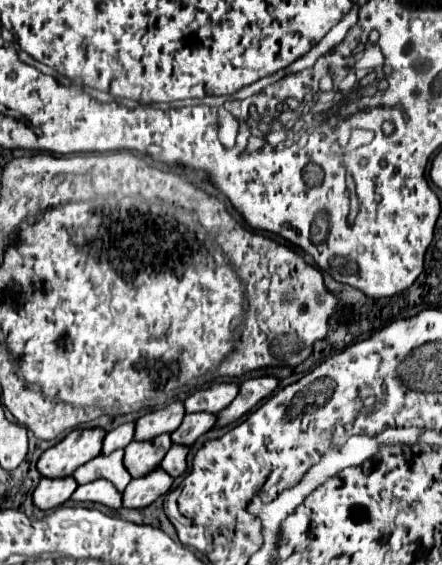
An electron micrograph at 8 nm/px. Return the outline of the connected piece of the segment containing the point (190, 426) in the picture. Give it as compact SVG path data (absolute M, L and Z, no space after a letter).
M204 411L186 415L182 425L172 433L172 441L180 445L192 445L202 433L210 431L216 425L216 415L208 415Z

